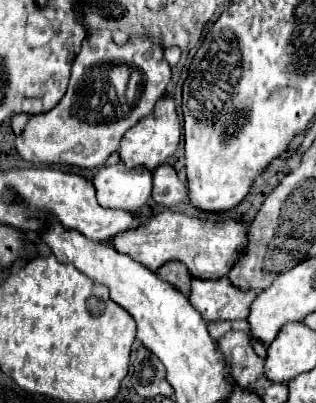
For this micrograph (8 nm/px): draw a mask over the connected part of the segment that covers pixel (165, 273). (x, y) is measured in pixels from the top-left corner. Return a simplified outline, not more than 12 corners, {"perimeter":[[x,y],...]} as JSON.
{"perimeter":[[164,264],[156,272],[188,296],[190,276],[182,264]]}

